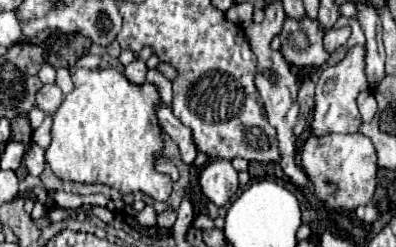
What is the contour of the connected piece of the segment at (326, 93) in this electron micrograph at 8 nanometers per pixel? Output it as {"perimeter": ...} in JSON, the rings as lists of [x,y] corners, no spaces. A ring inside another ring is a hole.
{"perimeter":[[[352,46],[344,60],[334,66],[328,66],[318,84],[316,84],[316,106],[312,116],[312,132],[314,134],[328,134],[328,132],[358,132],[362,118],[356,106],[356,98],[362,90],[368,88],[366,74],[364,74],[364,46]]]}

